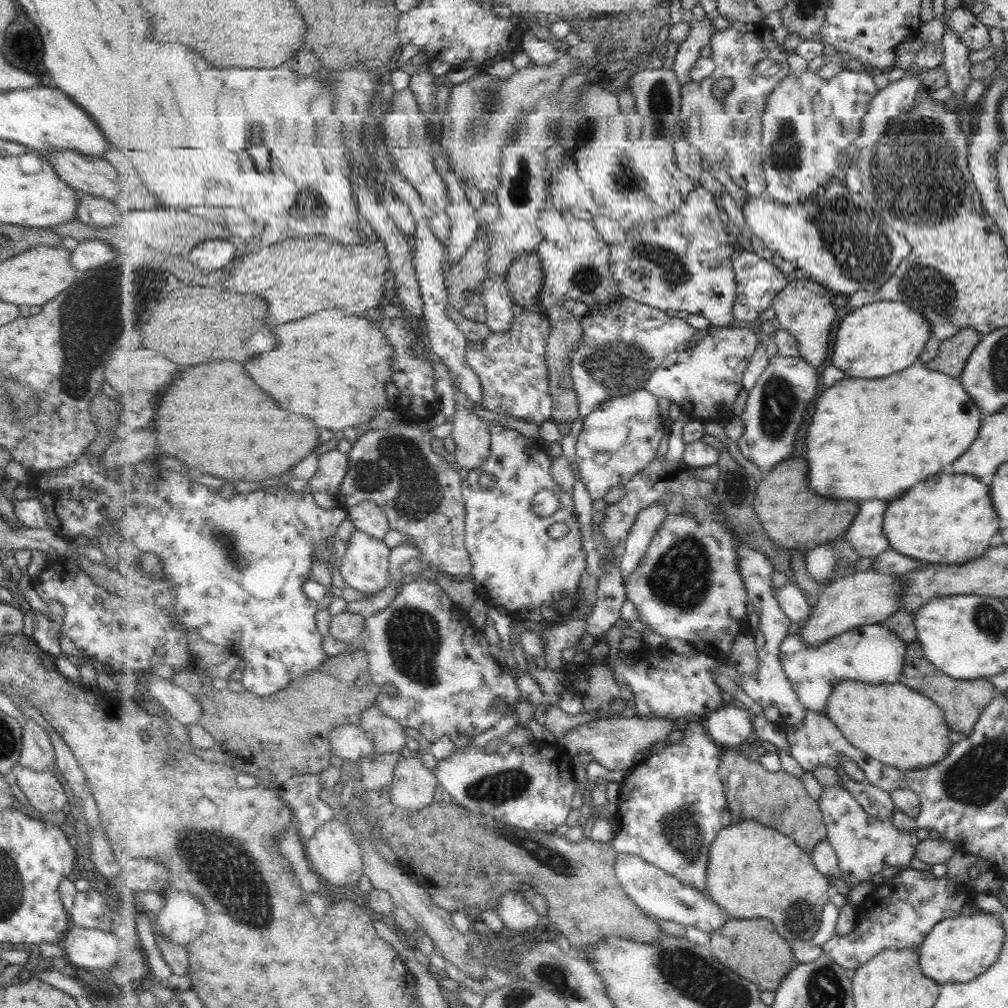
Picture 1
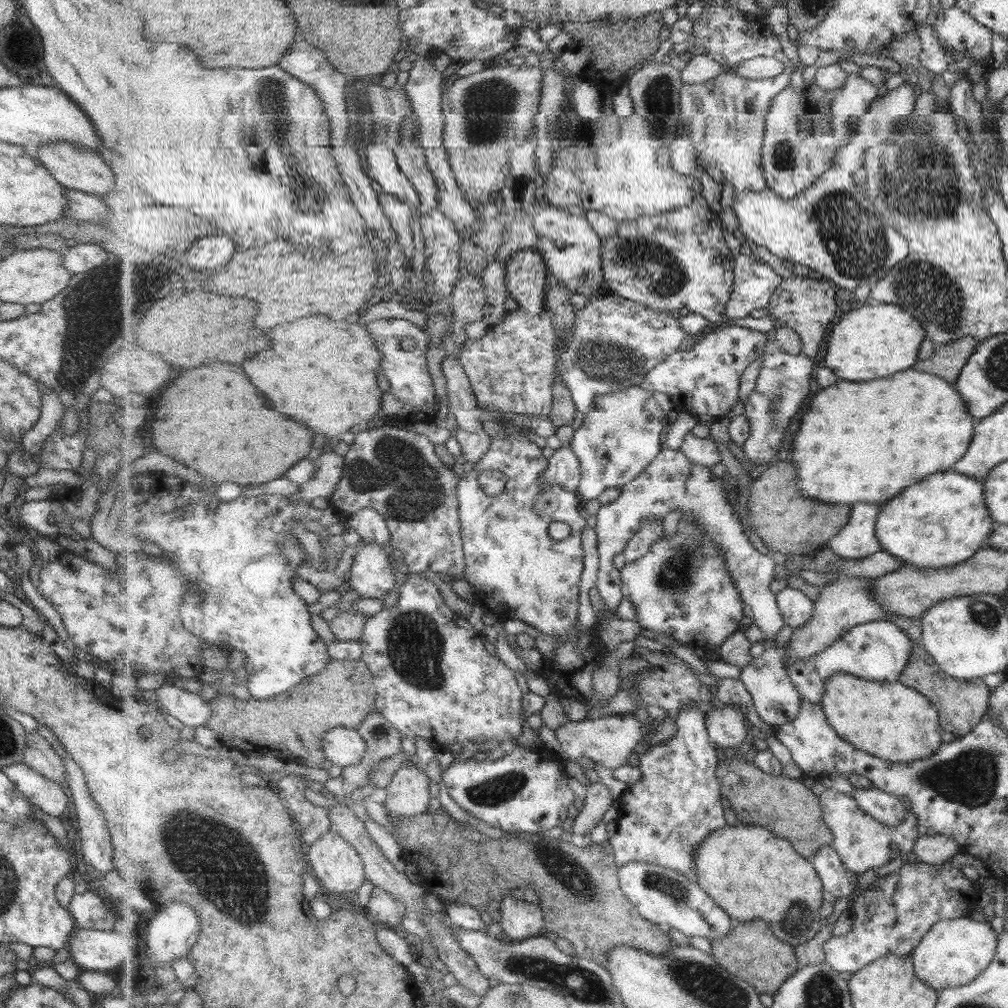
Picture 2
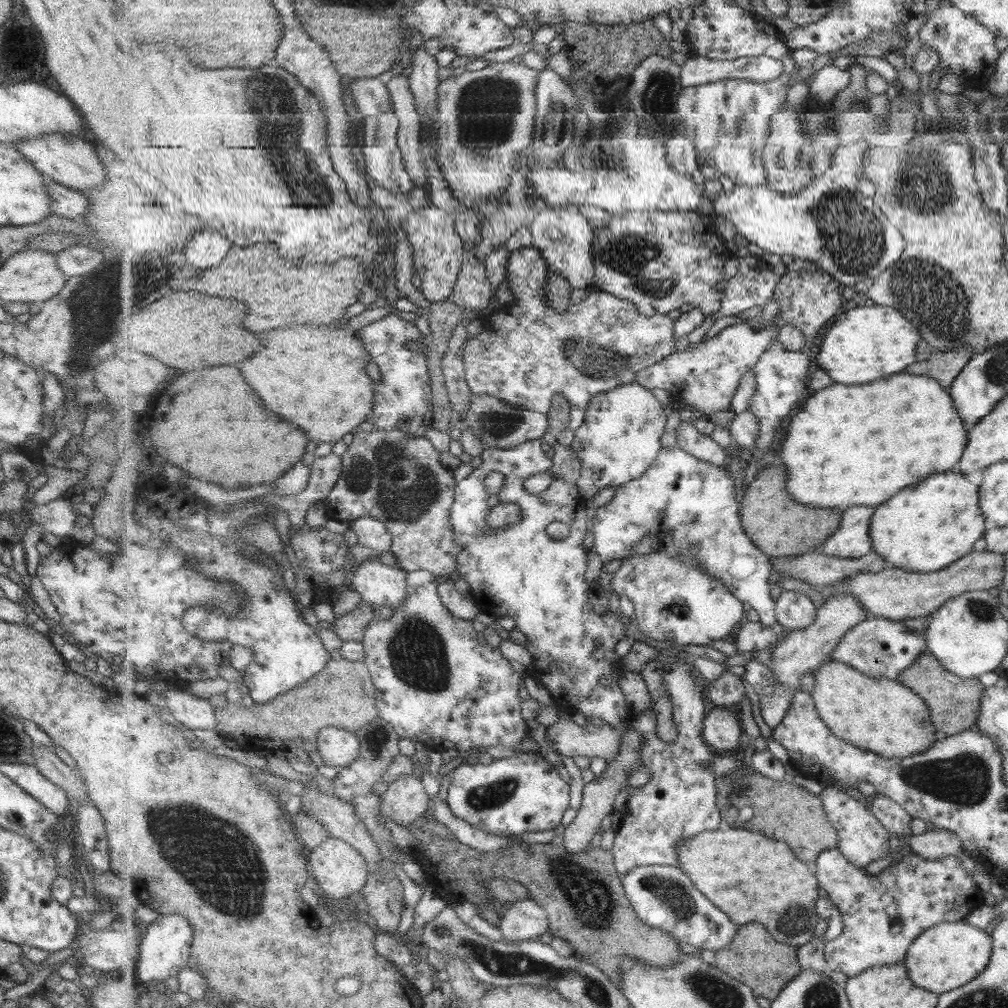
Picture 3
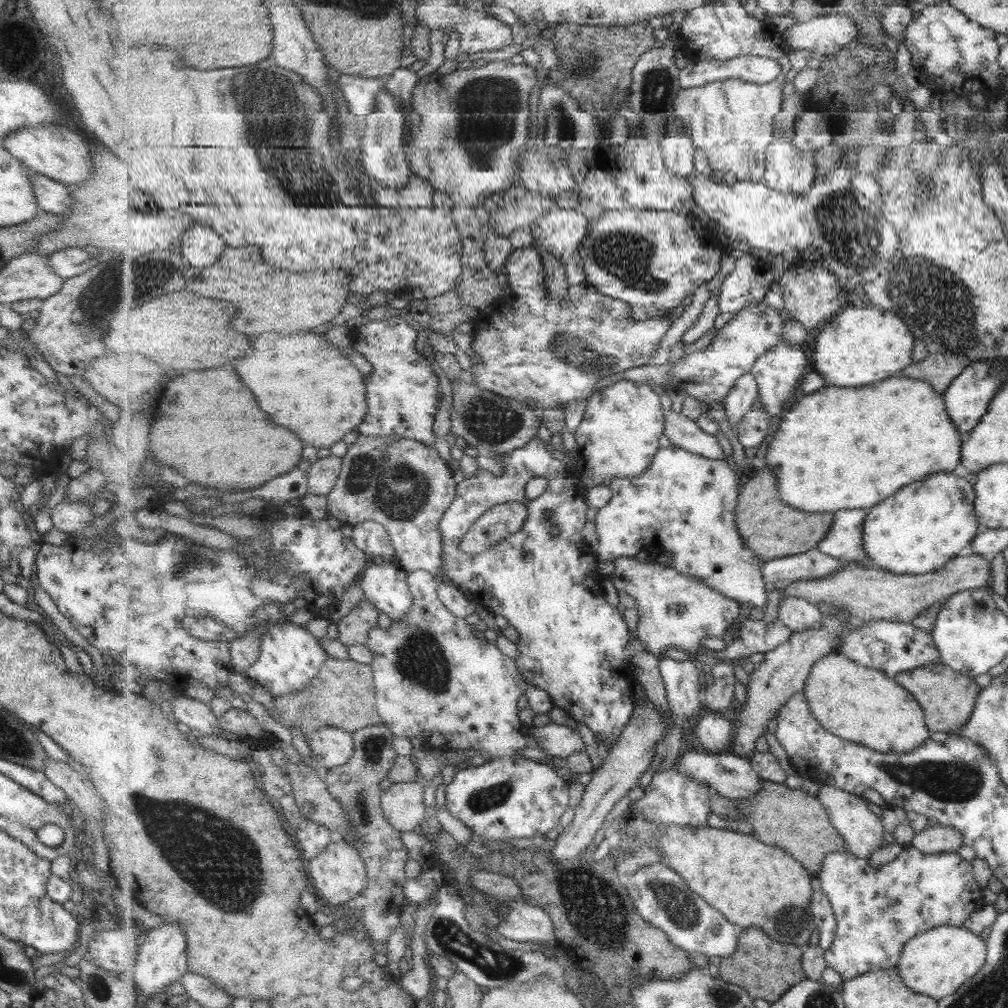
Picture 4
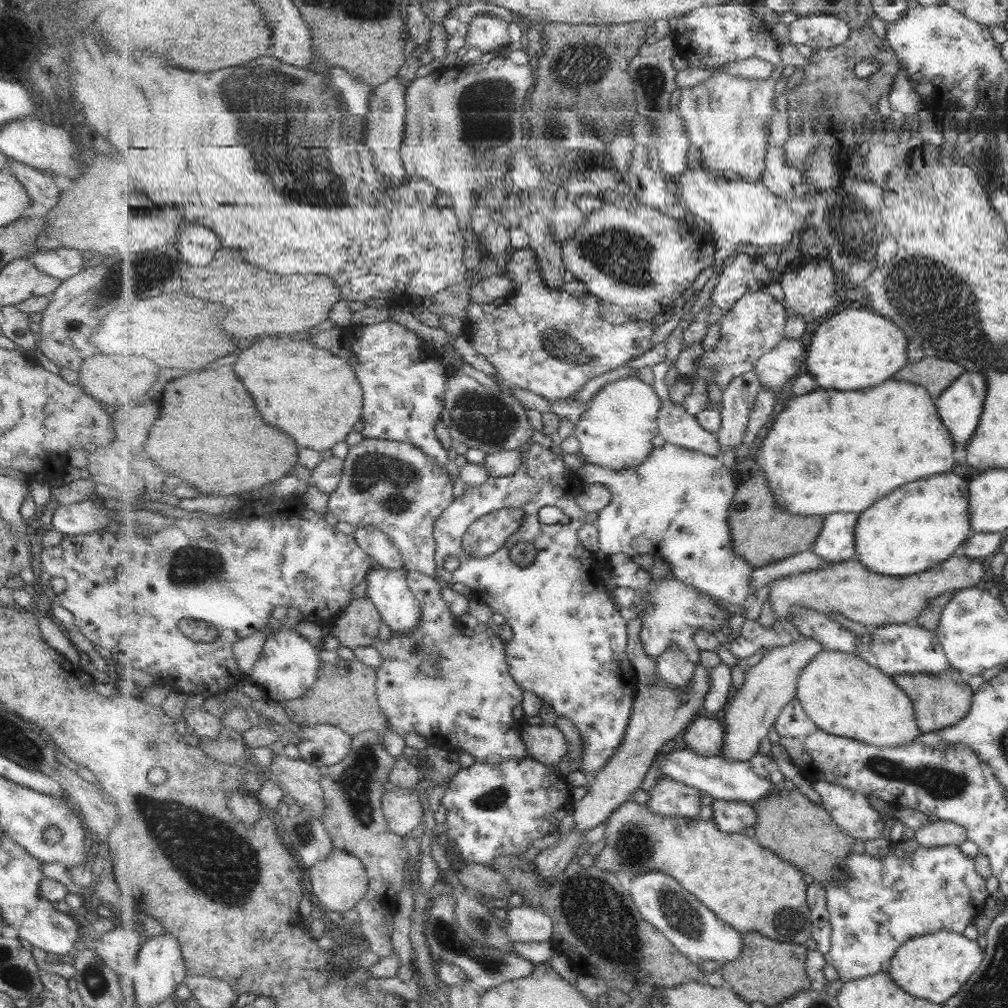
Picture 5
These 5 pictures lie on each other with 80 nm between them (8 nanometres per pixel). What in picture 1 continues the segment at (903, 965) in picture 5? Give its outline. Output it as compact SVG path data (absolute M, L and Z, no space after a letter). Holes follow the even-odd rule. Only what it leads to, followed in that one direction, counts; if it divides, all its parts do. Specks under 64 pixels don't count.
M977 911L968 916L944 919L932 926L924 942L917 947L920 970L939 985L969 982L997 960L1004 937L1001 921L989 913Z

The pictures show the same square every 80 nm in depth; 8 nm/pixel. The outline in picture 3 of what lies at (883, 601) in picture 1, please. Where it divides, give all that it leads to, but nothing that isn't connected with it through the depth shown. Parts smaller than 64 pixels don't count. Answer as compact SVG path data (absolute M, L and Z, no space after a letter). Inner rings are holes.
M848 592L825 598L825 603L818 608L818 617L812 626L791 631L775 647L770 668L773 669L773 675L775 675L777 683L784 684L784 686L788 686L788 688L795 691L801 690L803 676L813 671L814 668L829 662L830 656L837 648L839 641L845 636L845 633L867 618L871 618L868 610L864 608L862 602L856 596Z

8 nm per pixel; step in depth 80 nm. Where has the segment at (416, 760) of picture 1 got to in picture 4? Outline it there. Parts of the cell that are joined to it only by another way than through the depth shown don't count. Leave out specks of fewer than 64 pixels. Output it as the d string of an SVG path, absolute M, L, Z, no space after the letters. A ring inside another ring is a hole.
M392 782L382 793L382 809L387 820L402 832L416 831L424 823L427 806L423 800L424 782Z

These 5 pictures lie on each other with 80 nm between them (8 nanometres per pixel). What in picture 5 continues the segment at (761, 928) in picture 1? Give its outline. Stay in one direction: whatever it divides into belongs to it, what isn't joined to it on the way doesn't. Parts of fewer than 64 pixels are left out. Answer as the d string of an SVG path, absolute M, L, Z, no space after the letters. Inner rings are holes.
M756 930L743 934L742 945L740 958L721 963L720 972L725 983L747 1002L762 1002L765 1006L775 1007L798 992L812 988L806 969L808 948L805 945L781 943Z

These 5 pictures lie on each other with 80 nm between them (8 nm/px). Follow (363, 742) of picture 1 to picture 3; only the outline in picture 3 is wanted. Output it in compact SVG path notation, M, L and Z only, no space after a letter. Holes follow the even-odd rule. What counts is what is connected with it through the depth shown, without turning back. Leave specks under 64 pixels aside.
M328 726L321 729L317 753L325 766L337 768L352 764L360 755L361 742L355 730Z

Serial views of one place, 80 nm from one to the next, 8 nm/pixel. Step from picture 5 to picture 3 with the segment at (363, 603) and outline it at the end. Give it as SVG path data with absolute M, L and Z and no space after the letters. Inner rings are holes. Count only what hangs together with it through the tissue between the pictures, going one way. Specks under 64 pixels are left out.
M361 602L350 613L339 617L335 622L335 632L344 642L363 642L365 629L377 617L377 606Z

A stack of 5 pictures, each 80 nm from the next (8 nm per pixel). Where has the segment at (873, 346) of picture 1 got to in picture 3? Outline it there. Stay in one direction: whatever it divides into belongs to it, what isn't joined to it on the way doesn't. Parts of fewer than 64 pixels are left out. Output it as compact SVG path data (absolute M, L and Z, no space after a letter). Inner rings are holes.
M873 304L847 310L832 323L816 356L819 368L841 384L871 383L910 370L916 361L920 333L903 312L892 306Z

